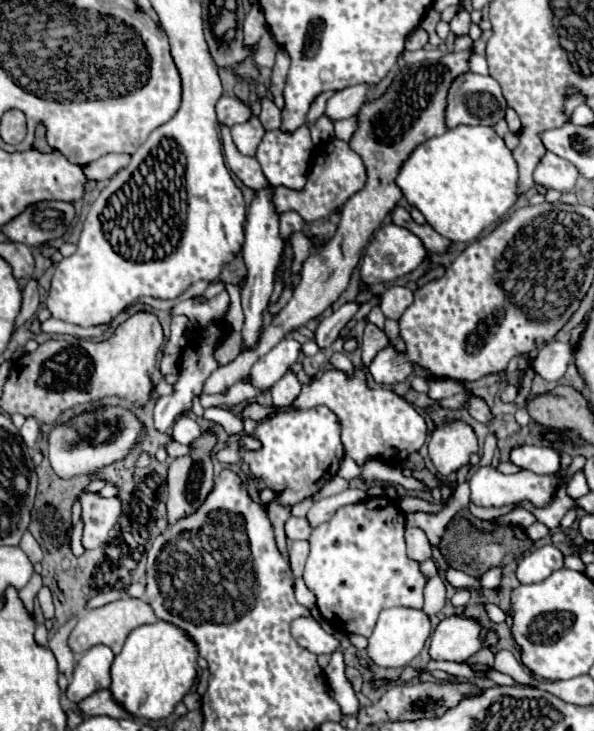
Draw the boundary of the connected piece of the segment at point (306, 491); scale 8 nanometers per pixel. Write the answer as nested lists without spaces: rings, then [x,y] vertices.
[[[320,406],[316,410],[298,410],[278,414],[254,430],[262,442],[260,452],[240,452],[252,474],[262,478],[260,484],[270,486],[278,494],[278,502],[294,506],[296,502],[314,496],[316,490],[336,476],[344,448],[340,442],[340,428],[336,416]]]

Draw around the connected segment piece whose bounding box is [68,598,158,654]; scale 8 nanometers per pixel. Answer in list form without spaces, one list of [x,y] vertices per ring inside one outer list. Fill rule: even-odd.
[[[120,598],[120,600],[116,600],[116,602],[110,602],[110,604],[102,606],[102,608],[88,610],[88,612],[78,620],[78,624],[74,626],[74,630],[72,630],[70,638],[68,638],[68,646],[70,646],[72,652],[82,654],[82,652],[86,652],[88,648],[92,648],[92,646],[96,646],[96,644],[104,644],[104,646],[112,648],[114,654],[118,654],[118,652],[122,650],[122,644],[124,644],[126,636],[128,636],[134,628],[138,628],[138,626],[142,626],[142,624],[152,624],[152,622],[156,622],[156,620],[158,620],[156,614],[152,614],[152,608],[150,608],[146,602],[142,602],[142,600],[138,600],[138,598]]]

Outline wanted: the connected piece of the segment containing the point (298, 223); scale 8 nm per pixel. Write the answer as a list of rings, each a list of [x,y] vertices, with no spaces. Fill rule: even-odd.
[[[296,212],[280,214],[280,236],[282,238],[288,238],[292,232],[302,230],[302,226],[304,226],[304,220],[300,218],[300,214]]]

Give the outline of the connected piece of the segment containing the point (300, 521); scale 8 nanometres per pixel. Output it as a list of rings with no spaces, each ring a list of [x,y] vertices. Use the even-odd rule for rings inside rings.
[[[292,516],[286,522],[286,536],[290,540],[306,540],[306,538],[310,538],[310,534],[312,534],[312,526],[308,524],[306,518],[294,518]]]

